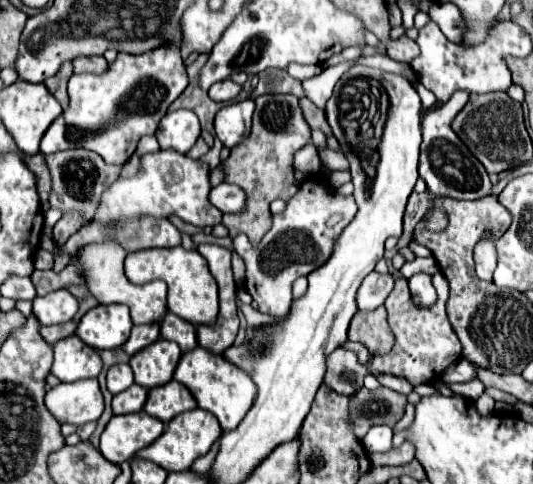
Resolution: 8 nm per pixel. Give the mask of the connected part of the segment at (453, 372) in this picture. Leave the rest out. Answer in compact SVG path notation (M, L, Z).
M459 359L457 363L453 363L441 377L445 383L457 383L457 381L471 381L471 379L477 379L477 373L475 373L475 365L469 363L467 359Z

